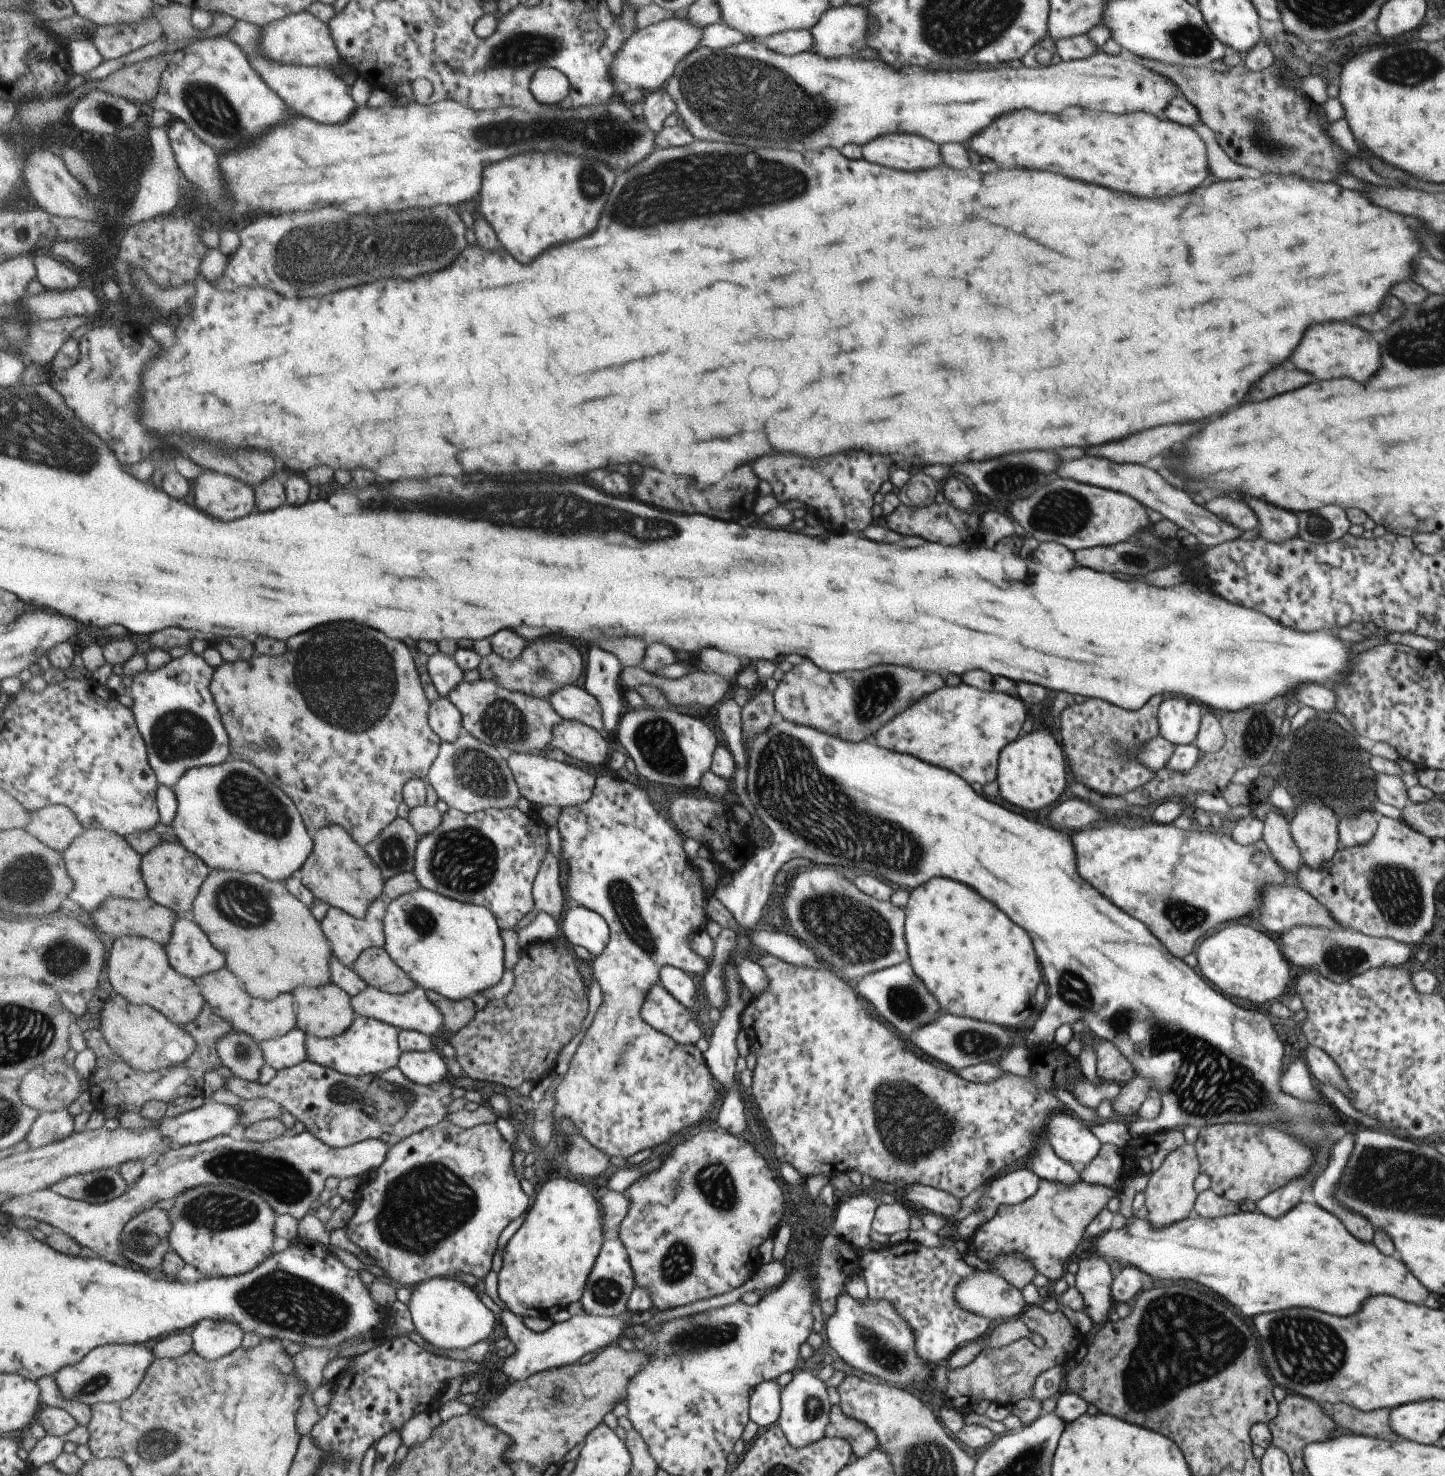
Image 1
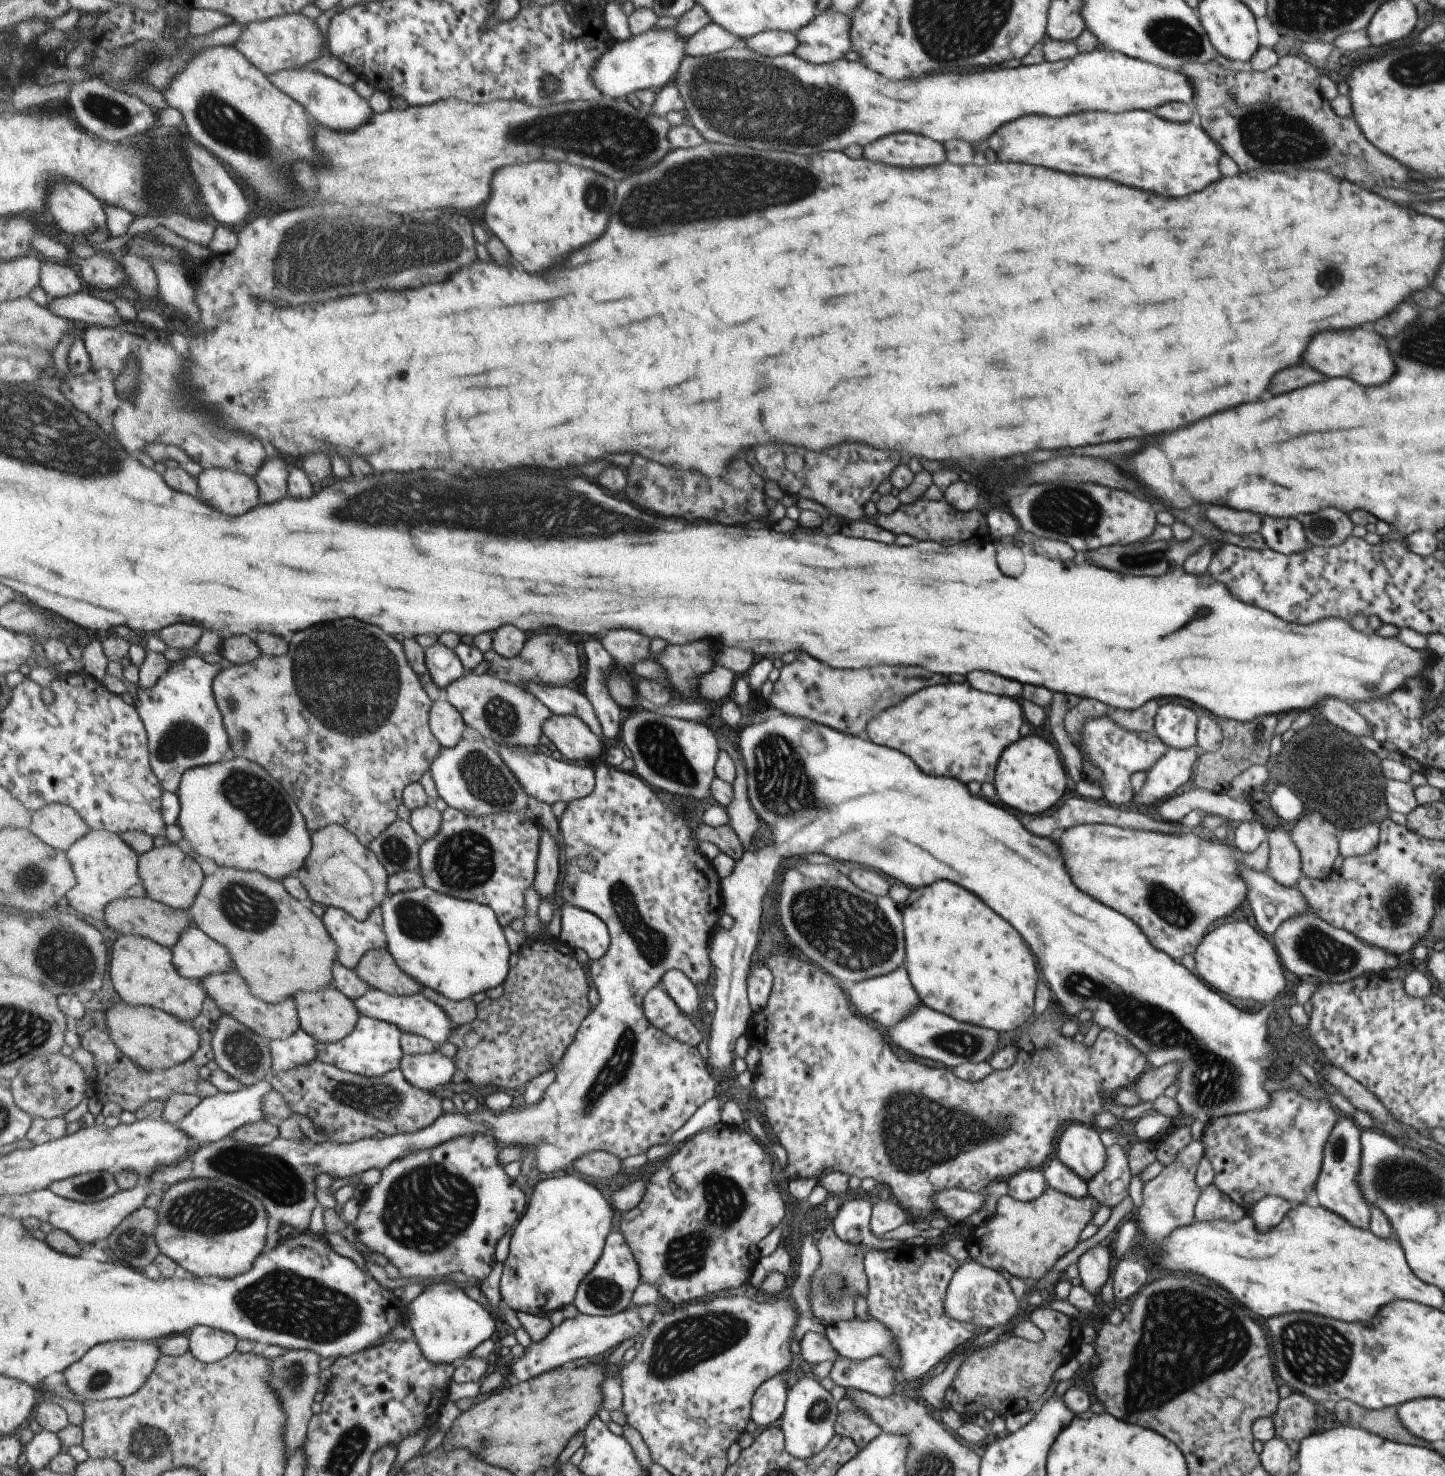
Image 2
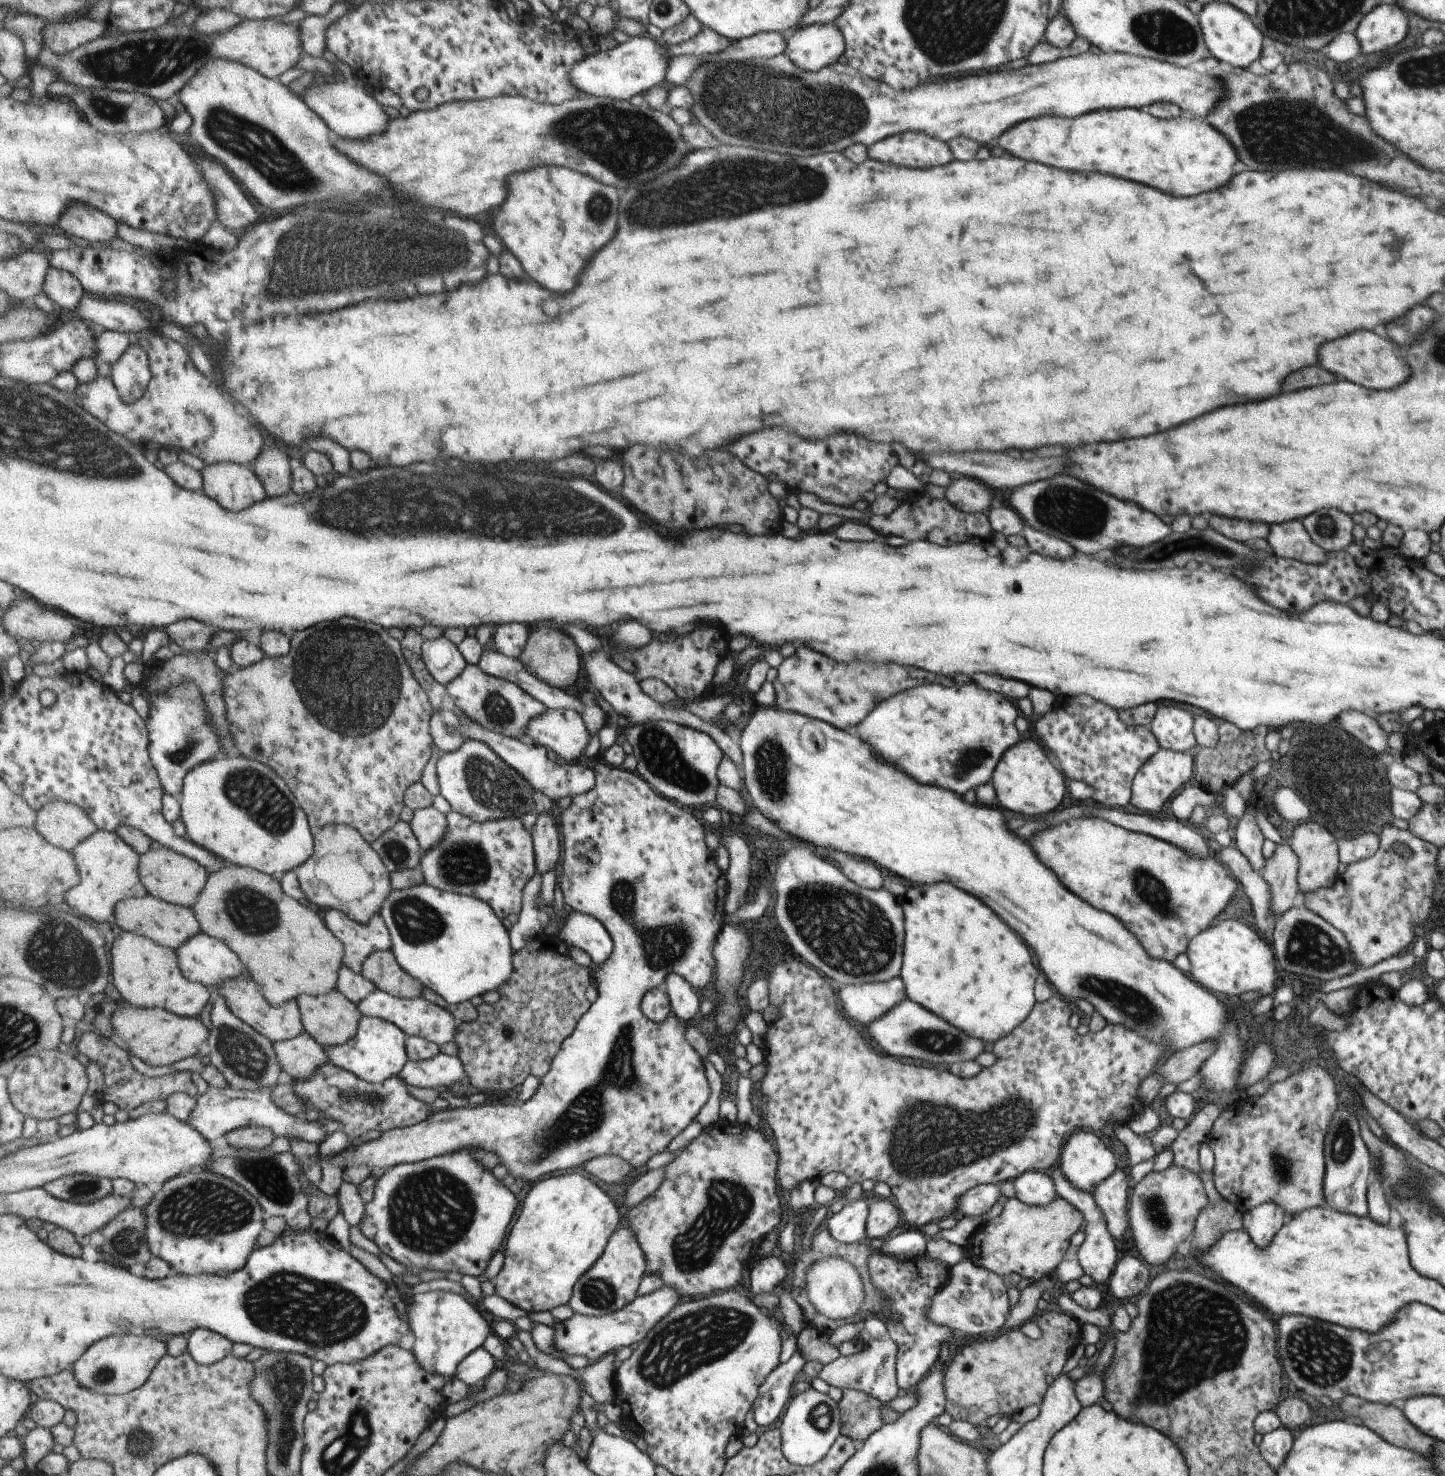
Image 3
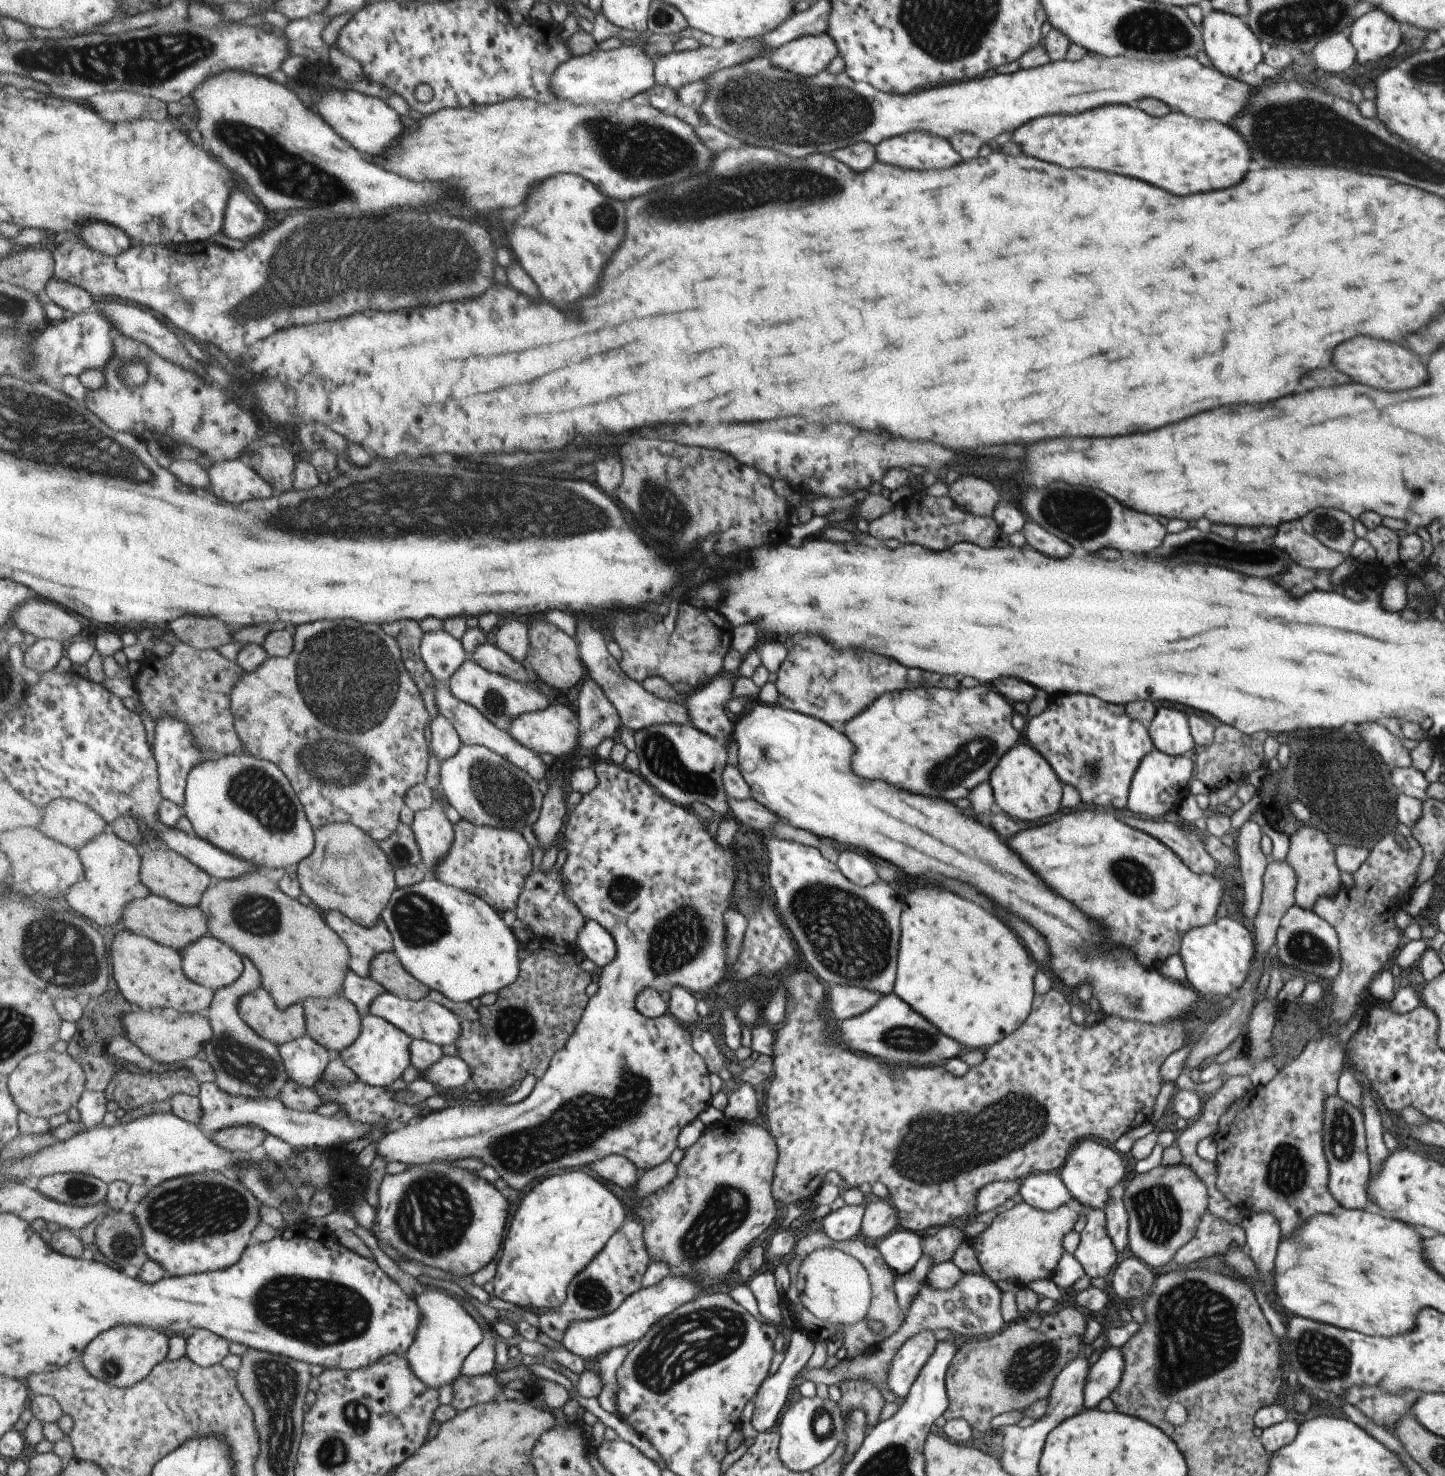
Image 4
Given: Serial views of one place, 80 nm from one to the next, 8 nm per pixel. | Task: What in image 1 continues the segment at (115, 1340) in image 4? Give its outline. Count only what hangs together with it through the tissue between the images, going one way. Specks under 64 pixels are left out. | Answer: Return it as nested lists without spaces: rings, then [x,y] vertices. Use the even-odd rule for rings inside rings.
[[[142,1344],[105,1345],[91,1351],[79,1364],[63,1367],[54,1379],[58,1390],[68,1401],[91,1406],[95,1403],[121,1401],[139,1388],[156,1358],[153,1350]]]

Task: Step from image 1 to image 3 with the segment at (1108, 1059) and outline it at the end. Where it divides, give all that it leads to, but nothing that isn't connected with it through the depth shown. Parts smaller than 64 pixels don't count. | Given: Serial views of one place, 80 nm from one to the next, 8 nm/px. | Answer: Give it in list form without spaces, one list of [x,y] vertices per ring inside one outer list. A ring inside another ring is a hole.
[[[789,958],[789,960],[783,960],[783,962],[779,962],[779,964],[775,964],[773,968],[771,968],[771,973],[768,975],[768,1000],[770,1004],[773,1004],[775,1008],[777,1008],[777,1020],[773,1020],[773,1022],[767,1025],[767,1030],[765,1030],[765,1034],[763,1034],[763,1046],[761,1048],[763,1053],[763,1060],[765,1061],[765,1076],[761,1078],[759,1083],[759,1090],[761,1090],[761,1094],[763,1094],[763,1098],[765,1098],[765,1122],[767,1122],[767,1126],[769,1126],[771,1130],[771,1134],[773,1134],[773,1138],[775,1140],[775,1148],[778,1149],[778,1156],[779,1156],[779,1163],[778,1163],[778,1182],[781,1188],[789,1191],[796,1187],[802,1181],[813,1181],[815,1179],[820,1180],[825,1174],[828,1174],[830,1171],[839,1172],[844,1176],[847,1176],[847,1179],[850,1184],[855,1183],[862,1183],[864,1180],[873,1180],[873,1182],[883,1182],[885,1183],[889,1189],[891,1189],[891,1197],[890,1200],[896,1206],[899,1212],[899,1218],[902,1225],[908,1227],[911,1230],[922,1230],[926,1224],[929,1223],[937,1223],[939,1220],[943,1220],[944,1217],[953,1215],[957,1216],[957,1204],[955,1204],[955,1200],[959,1200],[965,1192],[970,1191],[971,1188],[975,1186],[992,1183],[999,1185],[1000,1183],[1006,1181],[1012,1181],[1013,1179],[1017,1178],[1017,1176],[1021,1176],[1023,1172],[1029,1171],[1045,1171],[1051,1170],[1051,1168],[1057,1166],[1059,1160],[1059,1154],[1061,1154],[1061,1148],[1073,1132],[1079,1131],[1095,1131],[1101,1130],[1105,1124],[1109,1124],[1111,1128],[1115,1125],[1125,1125],[1130,1119],[1133,1117],[1135,1113],[1140,1111],[1144,1105],[1141,1103],[1137,1096],[1136,1092],[1142,1082],[1149,1074],[1154,1072],[1158,1065],[1163,1060],[1165,1053],[1165,1048],[1163,1048],[1163,1044],[1151,1044],[1147,1038],[1143,1038],[1139,1032],[1133,1032],[1131,1028],[1125,1028],[1125,1026],[1121,1026],[1121,1024],[1106,1024],[1099,1032],[1086,1032],[1085,1035],[1079,1035],[1075,1032],[1075,1029],[1071,1028],[1068,1024],[1069,1016],[1071,1015],[1069,1004],[1067,1004],[1066,1000],[1063,999],[1061,996],[1055,994],[1051,994],[1045,1002],[1035,1002],[1033,1004],[1033,1009],[1031,1013],[1015,1028],[1015,1030],[1011,1030],[1007,1036],[1003,1036],[1003,1038],[997,1040],[993,1043],[993,1055],[995,1057],[994,1063],[989,1066],[989,1068],[981,1068],[975,1076],[971,1076],[971,1078],[958,1078],[957,1076],[953,1076],[950,1074],[945,1068],[927,1068],[927,1066],[917,1066],[917,1064],[901,1064],[897,1058],[891,1058],[891,1056],[887,1056],[887,1054],[877,1054],[871,1046],[869,1046],[869,1041],[865,1040],[864,1033],[860,1030],[859,1026],[853,1024],[851,1021],[847,1020],[839,1010],[838,1000],[836,999],[836,986],[823,975],[820,975],[815,969],[811,966],[807,966],[807,964],[803,962],[799,962],[797,958]]]

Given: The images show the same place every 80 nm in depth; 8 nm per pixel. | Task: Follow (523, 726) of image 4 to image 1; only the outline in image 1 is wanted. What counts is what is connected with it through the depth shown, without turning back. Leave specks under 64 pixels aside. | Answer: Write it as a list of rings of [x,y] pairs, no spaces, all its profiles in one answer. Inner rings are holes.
[[[564,720],[554,730],[554,736],[556,748],[591,766],[603,766],[609,756],[605,732],[596,731],[583,723]]]

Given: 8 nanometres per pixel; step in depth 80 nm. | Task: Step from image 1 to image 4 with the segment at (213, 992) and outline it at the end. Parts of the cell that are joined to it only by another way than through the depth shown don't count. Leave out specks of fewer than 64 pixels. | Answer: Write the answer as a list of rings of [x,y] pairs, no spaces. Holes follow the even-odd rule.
[[[263,986],[244,994],[238,1004],[239,1012],[247,1024],[263,1038],[276,1045],[297,1040],[308,1034],[306,1009],[302,1003],[280,1009],[274,997]]]

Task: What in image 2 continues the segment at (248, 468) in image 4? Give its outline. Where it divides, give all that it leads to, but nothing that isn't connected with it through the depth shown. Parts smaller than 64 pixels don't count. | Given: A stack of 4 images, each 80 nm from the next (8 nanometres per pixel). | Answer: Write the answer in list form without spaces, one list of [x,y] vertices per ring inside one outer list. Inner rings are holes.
[[[227,468],[204,469],[198,475],[198,487],[199,498],[229,516],[245,514],[262,504],[258,482],[243,472]]]

